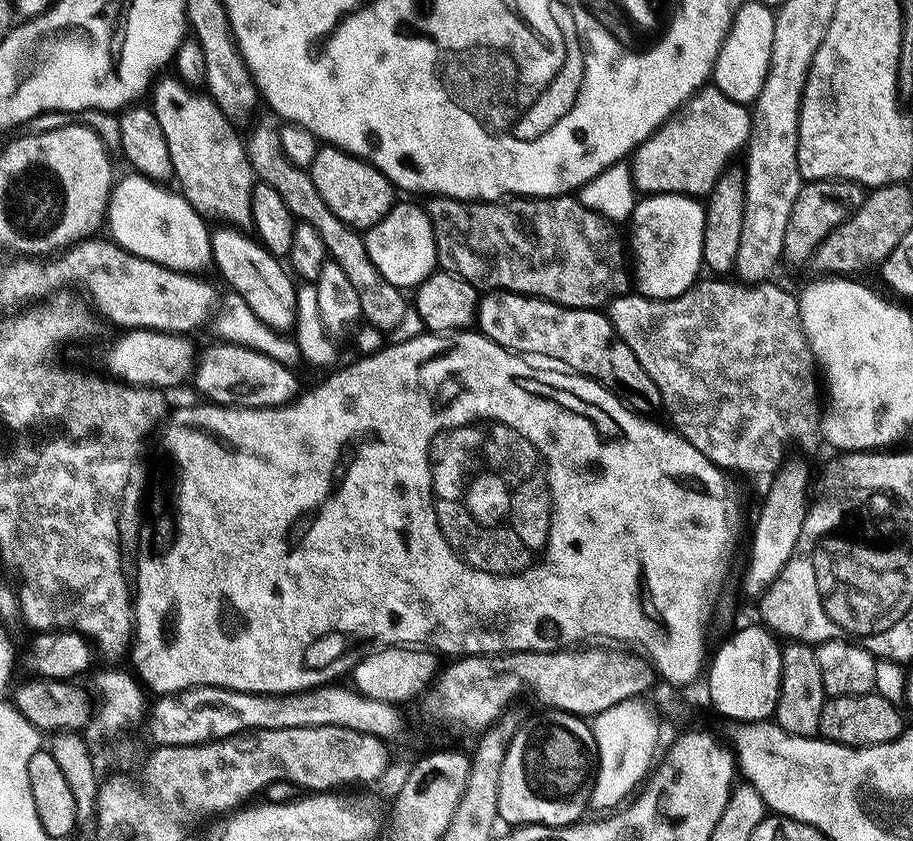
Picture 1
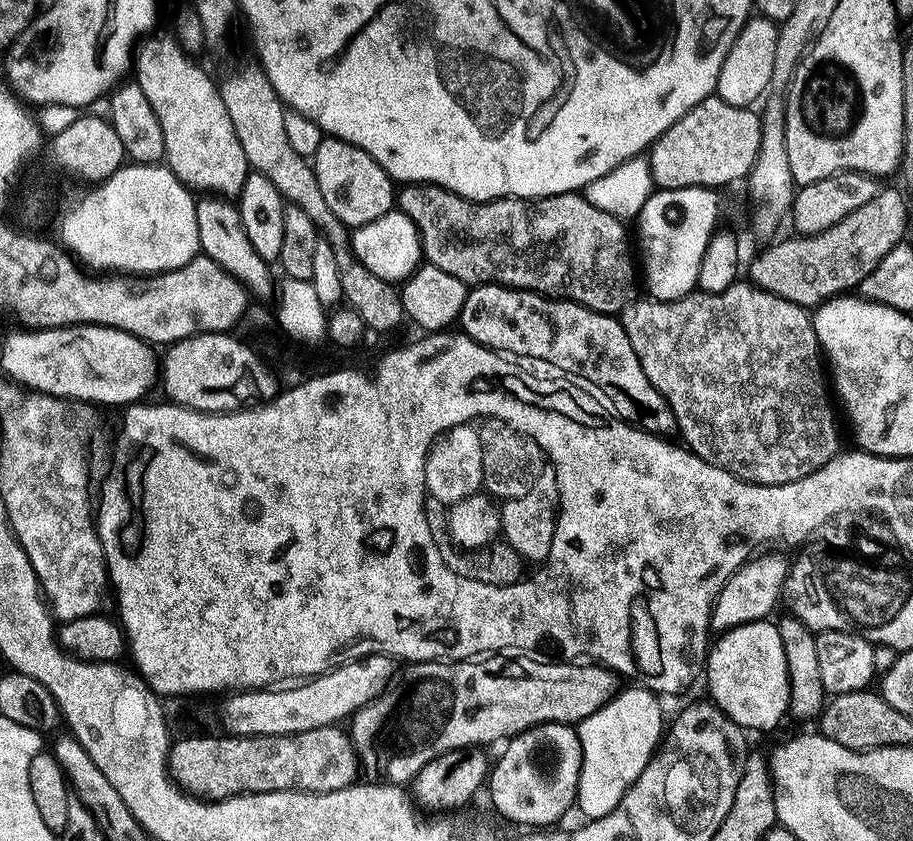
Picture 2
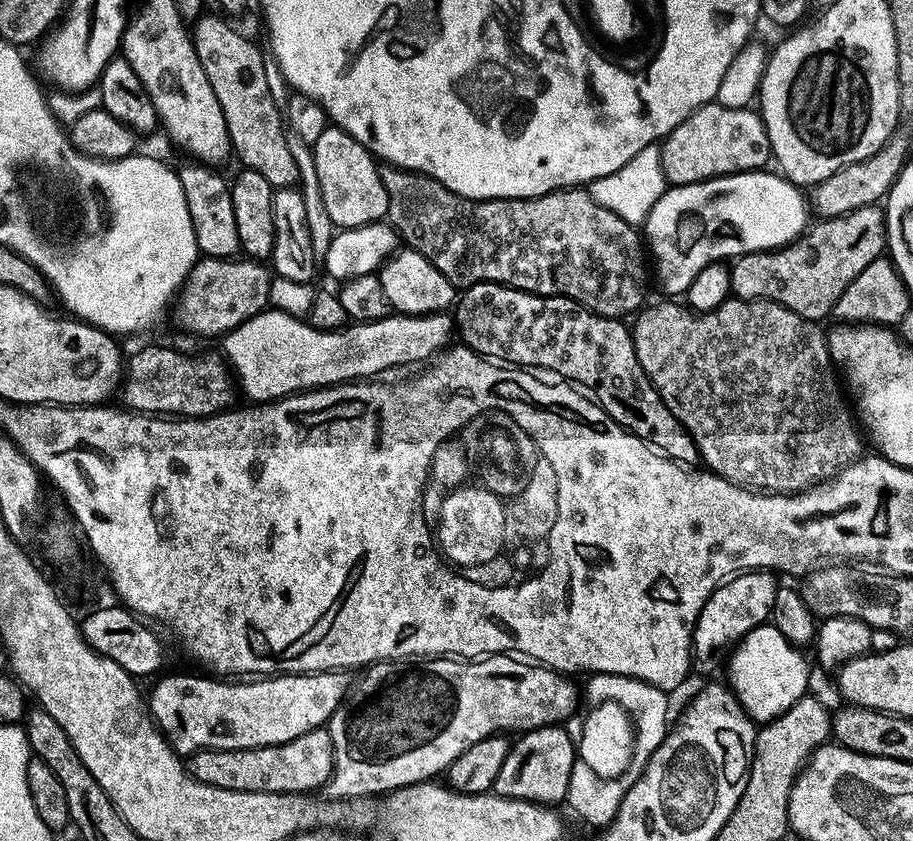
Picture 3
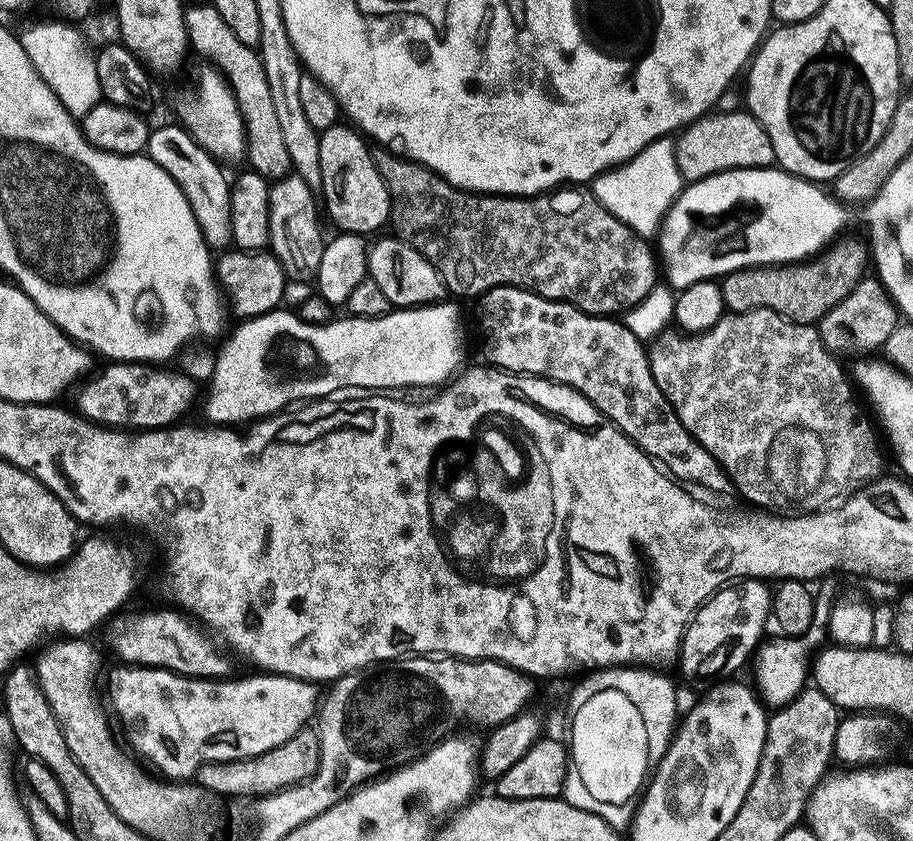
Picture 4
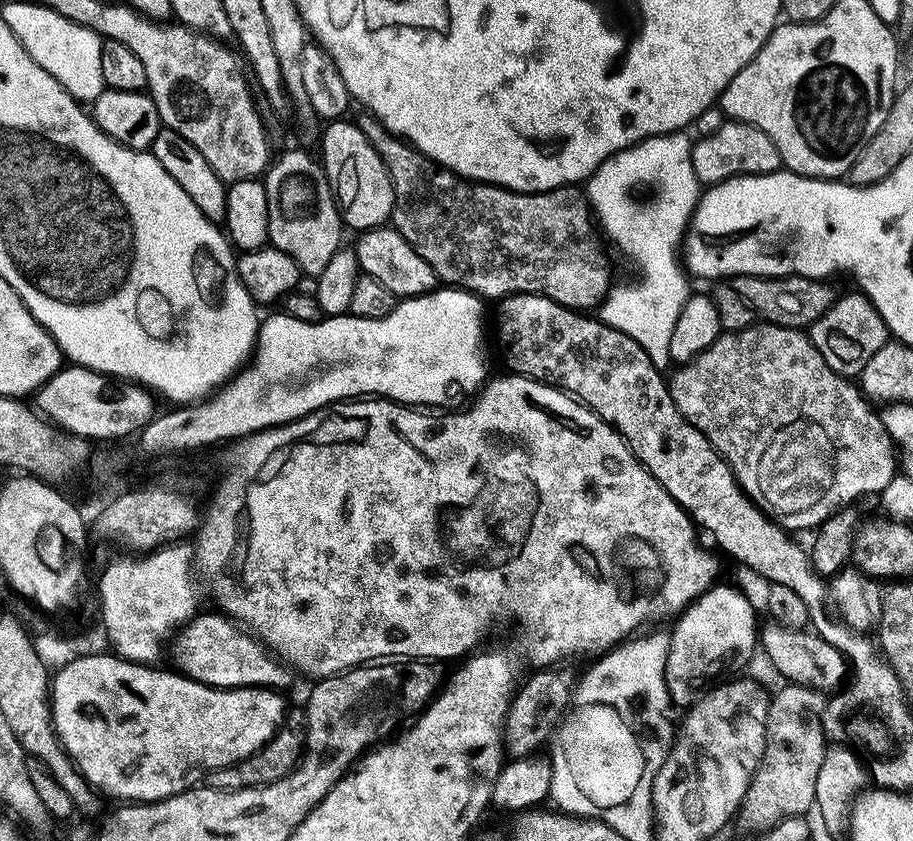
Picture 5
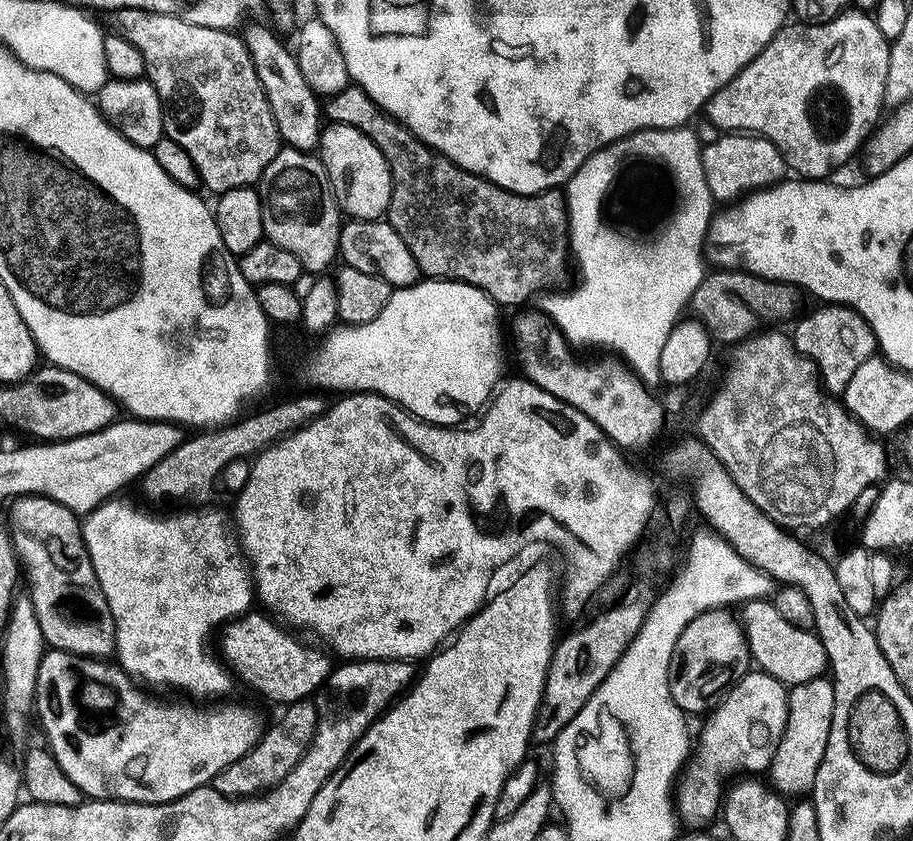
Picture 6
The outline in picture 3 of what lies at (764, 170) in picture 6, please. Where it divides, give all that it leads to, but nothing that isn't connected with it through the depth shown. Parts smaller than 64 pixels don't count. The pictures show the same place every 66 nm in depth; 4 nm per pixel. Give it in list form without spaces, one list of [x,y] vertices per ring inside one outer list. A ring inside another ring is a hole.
[[[717,102],[700,108],[678,130],[671,132],[663,141],[660,157],[665,181],[678,188],[723,176],[758,172],[767,169],[774,160],[763,116],[747,108],[727,109]]]

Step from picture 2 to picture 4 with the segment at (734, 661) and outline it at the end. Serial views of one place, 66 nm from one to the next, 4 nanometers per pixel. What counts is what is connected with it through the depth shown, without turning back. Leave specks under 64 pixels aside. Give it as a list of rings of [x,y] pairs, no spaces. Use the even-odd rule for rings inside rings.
[[[826,592],[816,596],[815,620],[806,636],[781,637],[776,642],[765,641],[757,651],[754,666],[756,664],[756,684],[761,701],[772,710],[785,708],[790,702],[797,699],[800,693],[805,691],[810,676],[810,661],[812,655],[823,649],[829,641],[828,626],[830,614],[836,605],[836,597]]]

